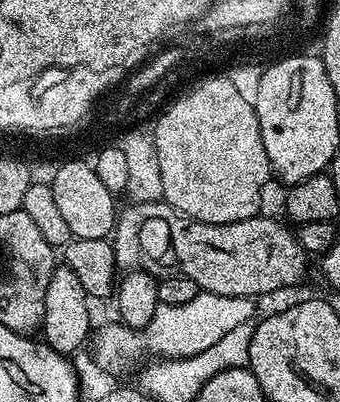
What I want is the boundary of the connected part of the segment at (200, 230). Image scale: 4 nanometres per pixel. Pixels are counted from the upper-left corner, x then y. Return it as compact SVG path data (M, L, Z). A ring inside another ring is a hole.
M164 200L133 203L129 207L120 210L111 234L118 270L143 269L158 279L178 273L195 279L198 290L206 293L257 299L260 293L273 293L276 289L289 289L299 284L309 269L310 254L303 251L294 230L288 224L280 225L266 215L243 219L239 223L212 225L185 217L165 204Z

